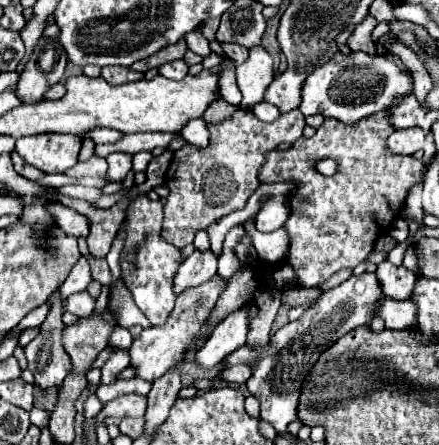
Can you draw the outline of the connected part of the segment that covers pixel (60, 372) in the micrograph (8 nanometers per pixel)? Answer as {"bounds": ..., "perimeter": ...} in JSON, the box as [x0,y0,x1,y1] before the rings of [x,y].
{"bounds":[25,292,73,388],"perimeter":[[[55,292],[49,298],[49,302],[51,302],[51,312],[49,312],[47,320],[41,324],[39,336],[25,346],[25,356],[27,356],[27,364],[29,364],[27,368],[33,372],[37,386],[41,386],[41,388],[59,388],[63,384],[63,380],[67,378],[67,374],[71,372],[73,366],[71,366],[71,358],[63,350],[61,342],[57,342],[57,332],[63,332],[63,328],[65,328],[65,324],[61,322],[63,300],[59,300],[59,292]]]}

